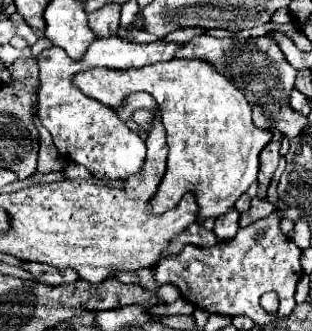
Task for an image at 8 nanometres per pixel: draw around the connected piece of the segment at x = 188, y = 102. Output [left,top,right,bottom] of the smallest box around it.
[72,59,272,223]

